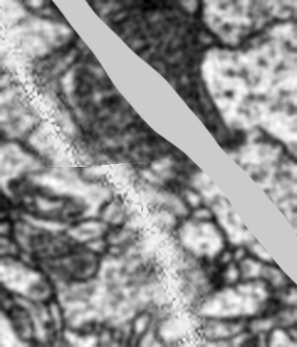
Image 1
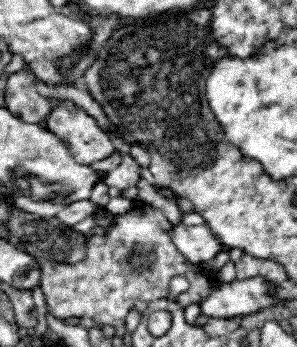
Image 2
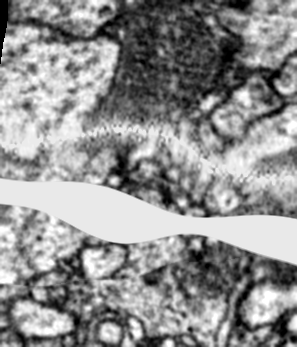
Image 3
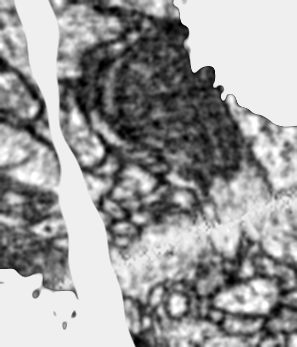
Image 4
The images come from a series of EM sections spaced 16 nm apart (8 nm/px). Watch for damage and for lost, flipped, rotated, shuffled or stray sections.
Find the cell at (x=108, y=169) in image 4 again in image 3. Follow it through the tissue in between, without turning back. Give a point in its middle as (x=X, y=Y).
(x=204, y=131)

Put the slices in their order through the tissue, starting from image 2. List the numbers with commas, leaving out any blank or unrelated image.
2, 1, 4, 3

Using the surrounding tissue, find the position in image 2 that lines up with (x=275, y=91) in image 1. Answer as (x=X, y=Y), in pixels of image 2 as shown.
(x=286, y=97)

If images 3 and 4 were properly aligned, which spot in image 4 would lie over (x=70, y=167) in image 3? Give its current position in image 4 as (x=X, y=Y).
(x=243, y=197)

